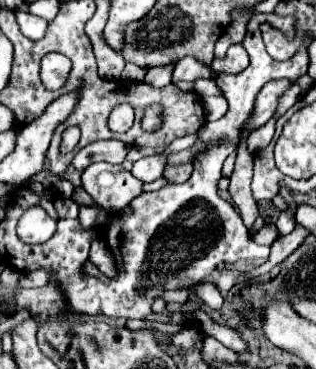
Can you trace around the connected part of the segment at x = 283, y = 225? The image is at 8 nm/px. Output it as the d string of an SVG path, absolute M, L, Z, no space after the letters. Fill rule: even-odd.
M280 213L280 219L276 221L276 227L278 227L280 235L288 235L296 227L294 215L292 213Z

